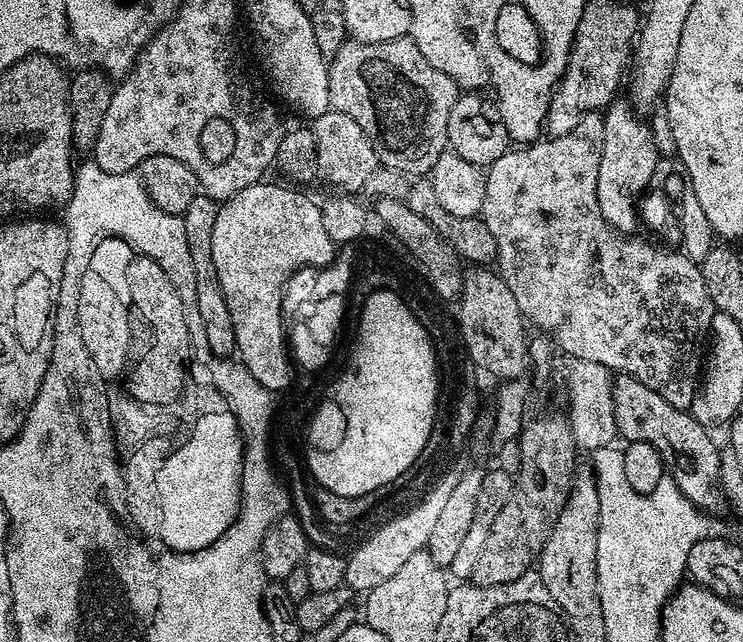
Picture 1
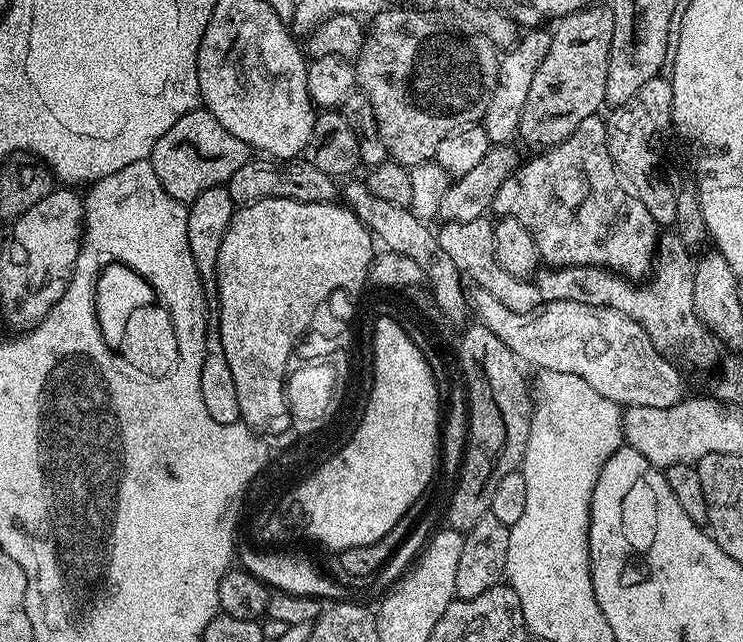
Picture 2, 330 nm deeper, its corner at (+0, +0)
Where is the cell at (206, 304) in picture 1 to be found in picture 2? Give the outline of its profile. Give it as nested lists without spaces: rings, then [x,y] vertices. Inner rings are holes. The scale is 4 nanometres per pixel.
[[[227,187],[202,190],[198,198],[188,205],[188,221],[186,222],[189,238],[190,254],[194,258],[194,266],[198,266],[198,274],[202,282],[202,290],[206,294],[206,358],[200,359],[199,397],[206,414],[219,424],[234,424],[240,420],[238,406],[238,389],[234,387],[234,377],[230,370],[230,362],[226,362],[226,350],[222,350],[220,337],[220,299],[216,285],[216,267],[218,266],[218,250],[222,250],[222,238],[226,238],[226,230],[232,221],[234,205]]]

